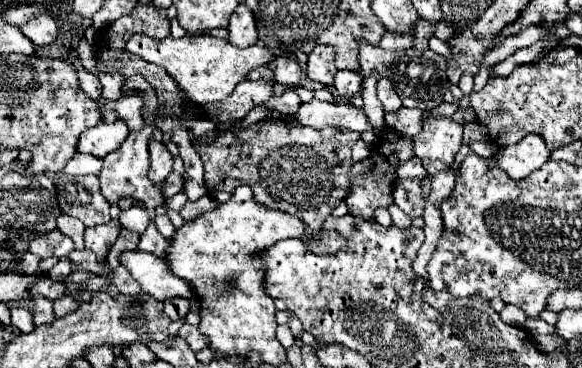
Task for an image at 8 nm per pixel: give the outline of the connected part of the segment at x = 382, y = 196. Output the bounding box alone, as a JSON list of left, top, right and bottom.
[347,129,415,219]

